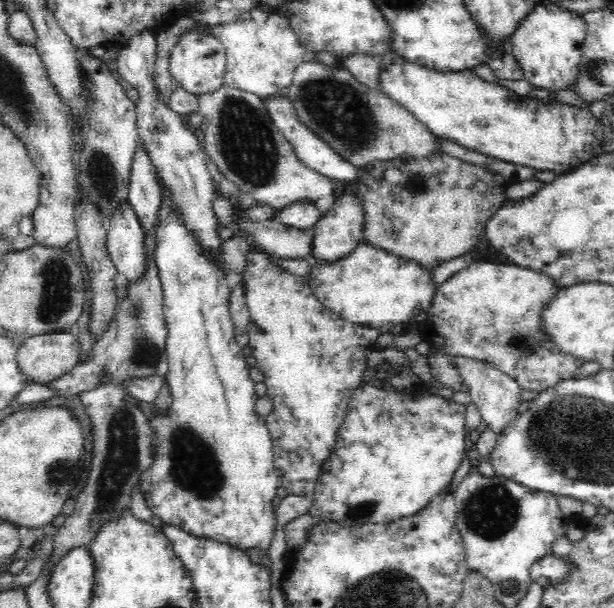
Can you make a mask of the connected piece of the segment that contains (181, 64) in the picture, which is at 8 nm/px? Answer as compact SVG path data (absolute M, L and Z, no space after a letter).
M203 28L184 32L178 37L178 42L170 52L169 64L170 77L188 94L200 97L202 94L212 94L224 85L227 65L225 48L214 35L206 33Z

